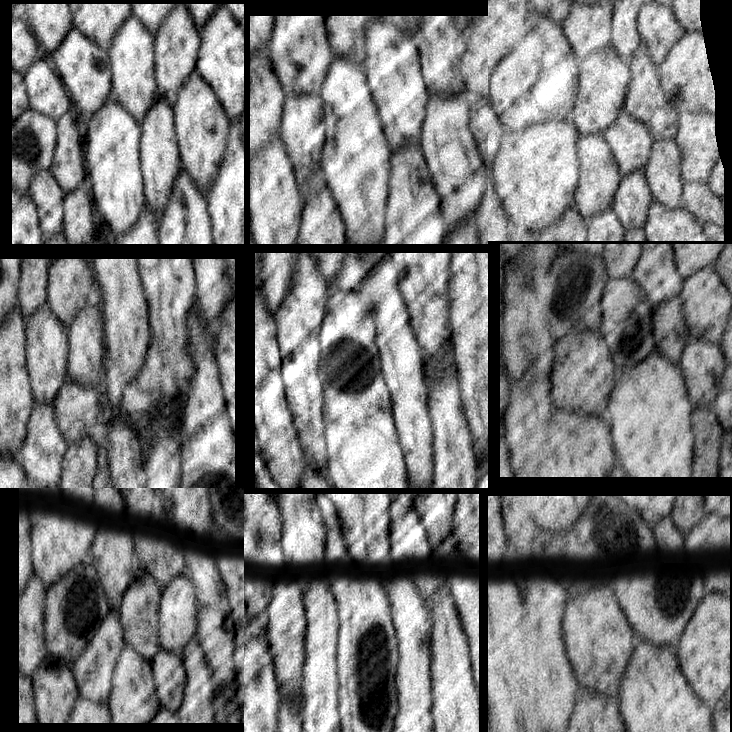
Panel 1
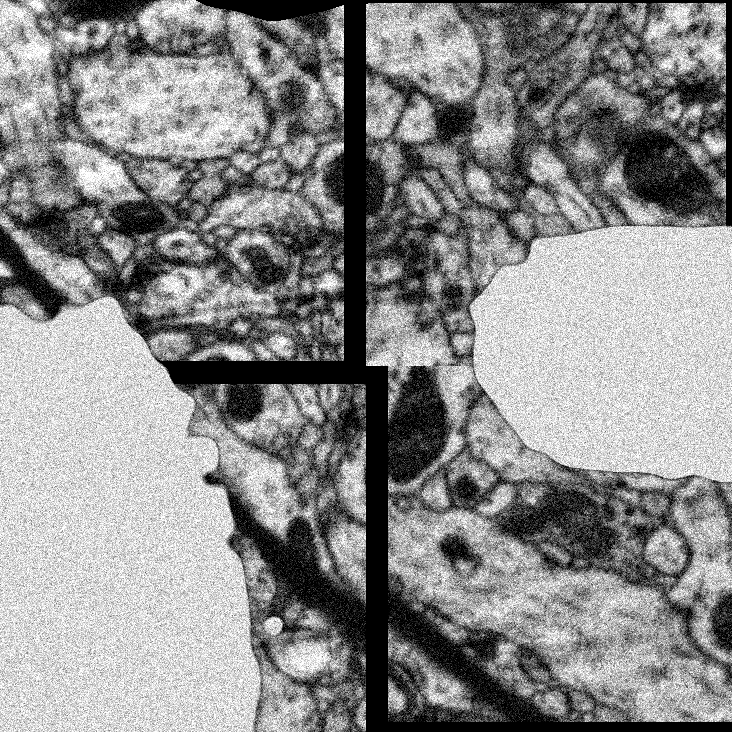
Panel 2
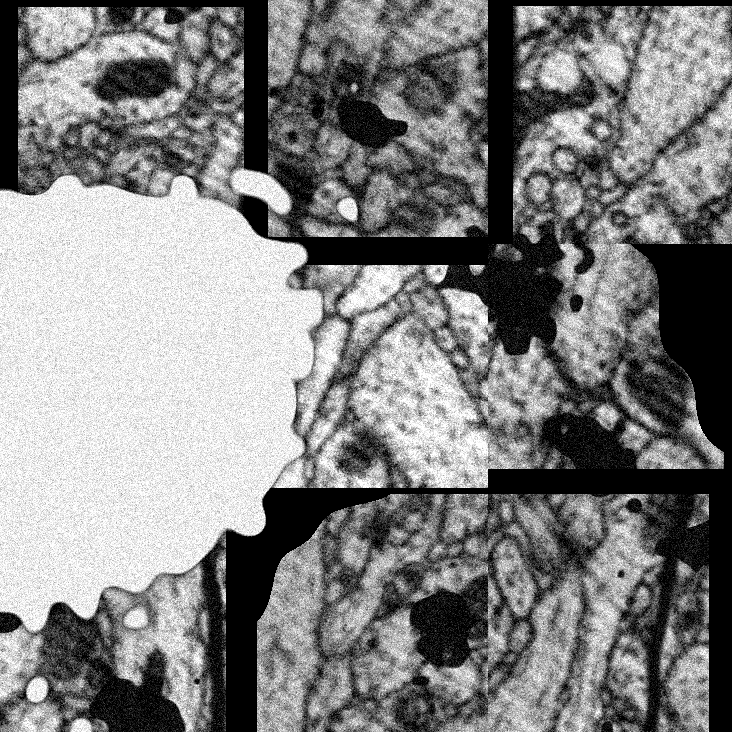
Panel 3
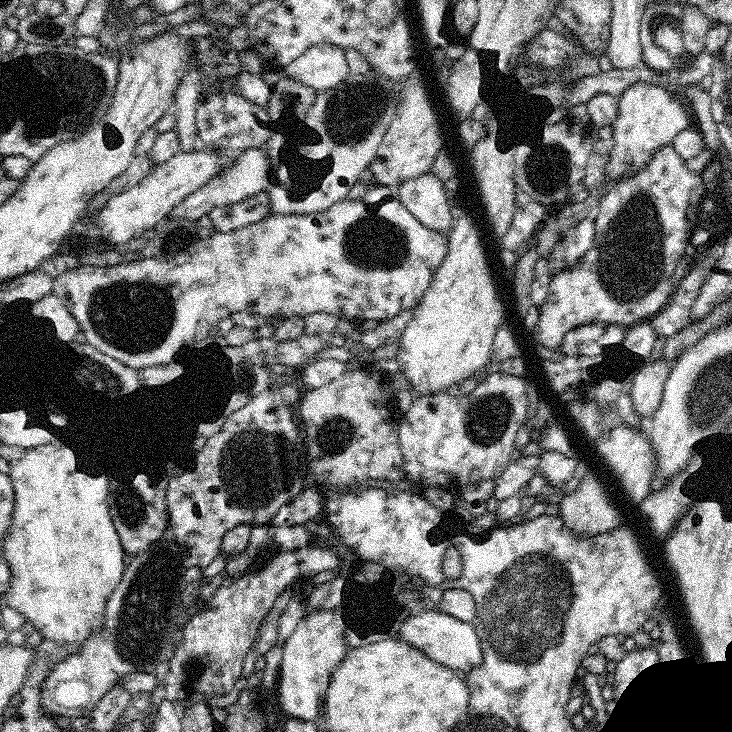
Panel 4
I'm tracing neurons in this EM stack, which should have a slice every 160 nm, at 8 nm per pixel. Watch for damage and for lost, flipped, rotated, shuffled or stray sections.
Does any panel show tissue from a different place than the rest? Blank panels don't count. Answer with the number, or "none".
1

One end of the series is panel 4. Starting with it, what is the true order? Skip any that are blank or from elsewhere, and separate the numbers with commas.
4, 2, 3

